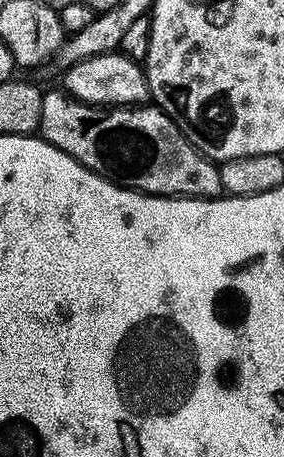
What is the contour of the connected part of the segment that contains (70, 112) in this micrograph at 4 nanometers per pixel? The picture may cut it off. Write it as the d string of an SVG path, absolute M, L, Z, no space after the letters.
M46 89L43 93L43 108L39 115L39 134L46 142L83 164L91 172L103 176L128 190L139 190L143 194L156 194L158 198L220 198L221 171L218 163L206 158L201 151L181 135L181 129L162 112L156 104L140 106L89 106L77 98L71 98L64 89Z

